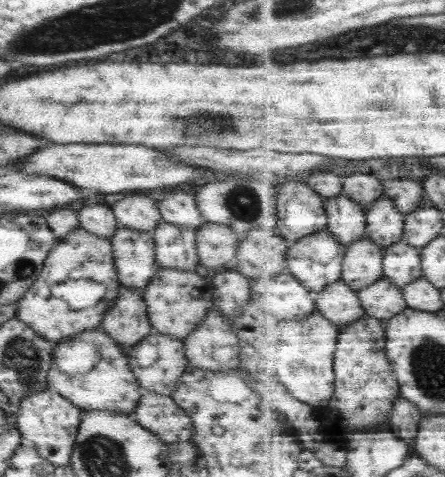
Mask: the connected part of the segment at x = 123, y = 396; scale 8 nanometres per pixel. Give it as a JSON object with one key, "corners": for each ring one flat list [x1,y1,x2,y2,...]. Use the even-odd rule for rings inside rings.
{"corners":[[100,328,88,332,76,333,82,341,95,343,99,347,101,360,94,365,86,375,66,375,55,365,52,365,47,376,47,388,52,389,62,397,66,397,74,406,84,412,90,410,103,410,132,416,134,409,142,395,142,388,128,365,126,351,120,347,107,333,102,333]]}

